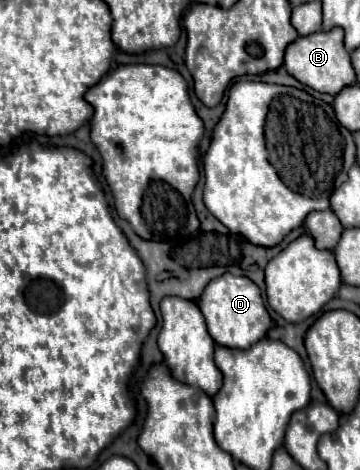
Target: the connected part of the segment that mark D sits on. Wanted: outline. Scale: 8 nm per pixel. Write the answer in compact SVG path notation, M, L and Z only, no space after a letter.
M231 273L215 277L205 287L203 295L197 299L197 305L205 317L205 323L207 323L211 337L219 345L231 345L237 349L247 349L255 341L263 339L271 327L271 317L265 309L261 291L249 277L237 277Z

